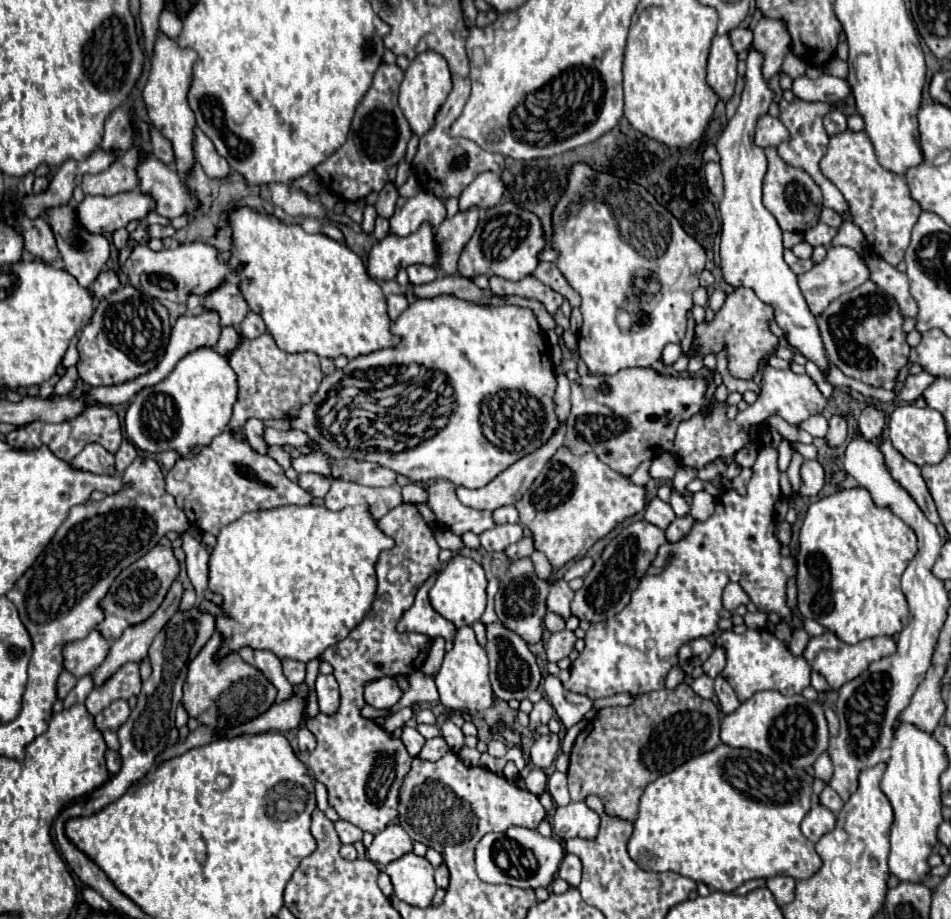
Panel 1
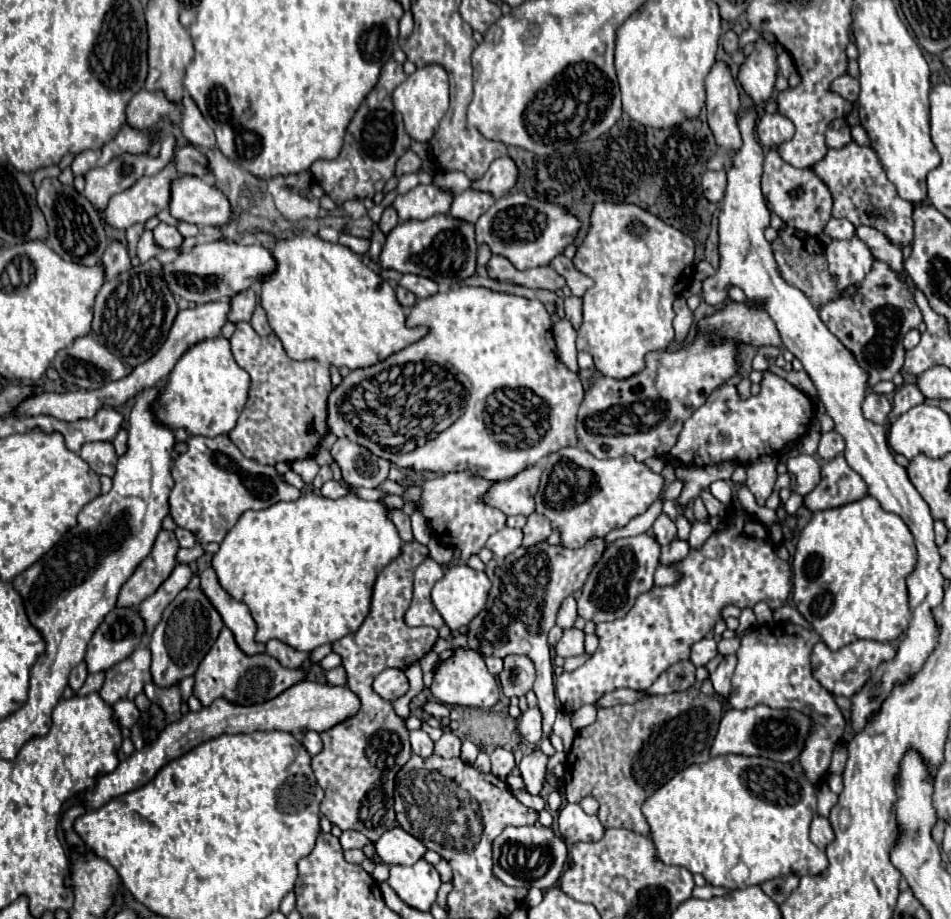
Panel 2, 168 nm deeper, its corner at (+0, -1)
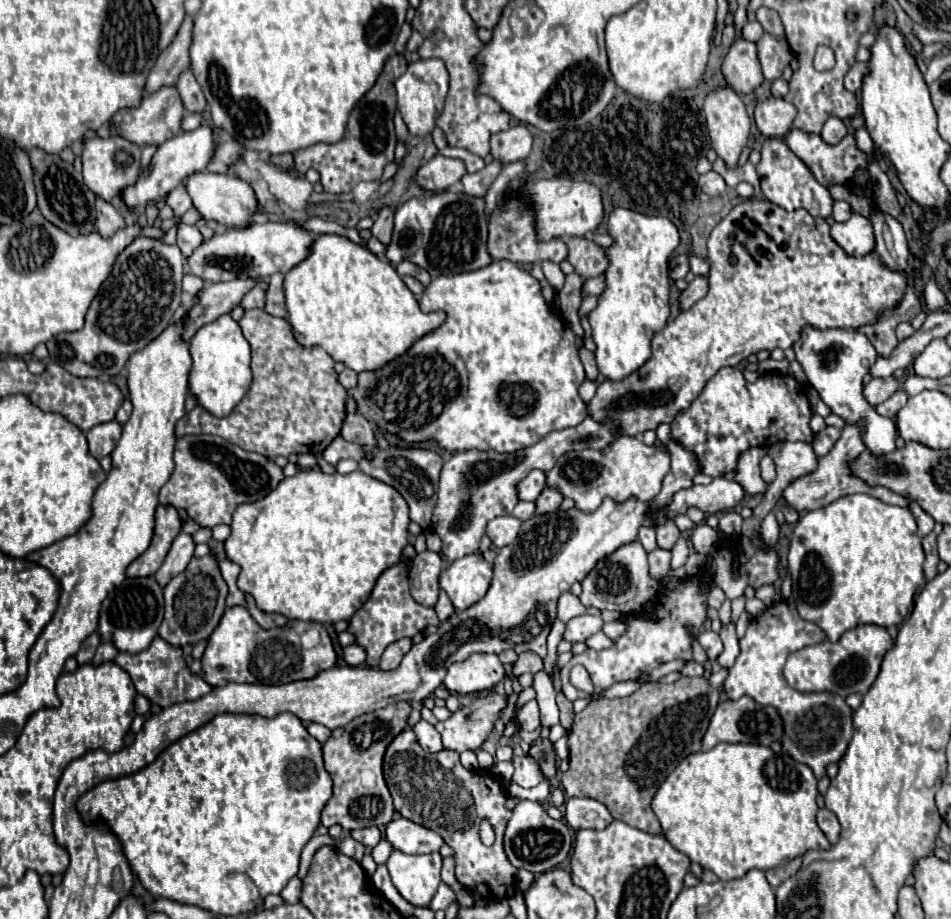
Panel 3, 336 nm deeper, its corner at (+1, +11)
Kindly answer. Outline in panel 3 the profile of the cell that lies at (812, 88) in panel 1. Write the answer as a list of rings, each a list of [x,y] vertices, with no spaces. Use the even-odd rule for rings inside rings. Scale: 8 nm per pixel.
[[[857,62],[845,76],[845,88],[849,92],[857,92],[863,84],[863,78],[869,74],[869,64],[867,62]]]

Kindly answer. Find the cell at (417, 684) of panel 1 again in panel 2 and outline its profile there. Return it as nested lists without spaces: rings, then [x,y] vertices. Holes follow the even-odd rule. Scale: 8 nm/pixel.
[[[454,564],[436,582],[436,586],[432,590],[432,602],[434,602],[436,610],[440,612],[440,616],[444,618],[444,622],[450,626],[450,630],[458,632],[458,630],[466,628],[470,624],[470,620],[486,606],[488,592],[490,592],[490,580],[484,572],[472,570],[466,564]]]

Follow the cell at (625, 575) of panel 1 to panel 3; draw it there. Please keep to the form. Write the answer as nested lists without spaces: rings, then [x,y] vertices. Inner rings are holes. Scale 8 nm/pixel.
[[[639,540],[623,544],[613,554],[599,560],[581,584],[583,584],[583,594],[579,598],[585,606],[595,606],[599,610],[617,610],[625,616],[641,614],[645,610],[645,604],[647,602],[651,604],[659,592],[659,582],[653,580],[649,574],[647,552],[643,550]],[[647,586],[649,586],[649,596],[647,596]]]

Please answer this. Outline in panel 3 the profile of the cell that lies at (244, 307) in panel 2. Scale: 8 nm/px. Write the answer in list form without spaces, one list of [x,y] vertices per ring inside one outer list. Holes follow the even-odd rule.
[[[259,280],[257,286],[243,298],[241,306],[245,310],[253,310],[253,308],[265,308],[265,288],[267,288],[267,282]]]

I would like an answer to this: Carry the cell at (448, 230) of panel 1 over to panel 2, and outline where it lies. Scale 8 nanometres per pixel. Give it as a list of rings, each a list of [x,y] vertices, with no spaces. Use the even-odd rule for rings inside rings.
[[[468,188],[462,194],[454,196],[450,216],[458,218],[458,220],[466,220],[470,224],[476,224],[478,216],[482,216],[482,212],[486,212],[486,208],[490,208],[490,204],[494,204],[494,198],[490,194]]]

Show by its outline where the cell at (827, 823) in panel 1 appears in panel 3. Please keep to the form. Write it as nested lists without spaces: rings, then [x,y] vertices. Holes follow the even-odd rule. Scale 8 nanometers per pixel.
[[[823,808],[823,810],[819,810],[819,814],[817,814],[817,824],[819,824],[819,828],[823,830],[823,834],[827,836],[827,840],[829,840],[831,844],[837,844],[839,832],[841,832],[841,824],[839,824],[837,816],[835,816],[831,810]]]

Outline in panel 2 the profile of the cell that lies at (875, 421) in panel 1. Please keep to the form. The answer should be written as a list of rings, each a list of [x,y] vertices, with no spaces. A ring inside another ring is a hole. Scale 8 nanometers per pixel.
[[[870,392],[866,398],[864,398],[864,404],[862,404],[862,412],[864,412],[864,418],[874,422],[874,424],[880,424],[884,426],[888,422],[888,414],[890,414],[892,406],[888,402],[888,398],[884,394],[874,394]]]

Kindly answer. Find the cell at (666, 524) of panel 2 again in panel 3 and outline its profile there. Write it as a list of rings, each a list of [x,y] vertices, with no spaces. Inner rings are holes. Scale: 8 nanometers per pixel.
[[[669,520],[665,526],[659,526],[655,532],[657,532],[657,546],[663,548],[663,550],[671,550],[671,548],[675,546],[677,538],[681,536],[679,528],[677,528],[675,522],[671,522],[671,520]]]

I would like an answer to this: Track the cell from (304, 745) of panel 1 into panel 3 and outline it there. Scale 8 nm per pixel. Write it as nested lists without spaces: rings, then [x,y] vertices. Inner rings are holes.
[[[315,722],[307,724],[307,730],[309,730],[309,734],[311,734],[313,738],[317,738],[321,744],[331,736],[331,730],[329,730],[329,728],[325,728],[325,726],[321,726],[321,724],[315,724]]]

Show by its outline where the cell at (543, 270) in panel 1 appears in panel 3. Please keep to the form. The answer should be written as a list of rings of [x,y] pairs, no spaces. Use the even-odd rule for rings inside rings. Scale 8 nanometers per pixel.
[[[565,238],[569,246],[567,260],[573,264],[575,272],[583,278],[595,278],[603,274],[609,266],[609,256],[605,256],[605,248],[587,238]]]

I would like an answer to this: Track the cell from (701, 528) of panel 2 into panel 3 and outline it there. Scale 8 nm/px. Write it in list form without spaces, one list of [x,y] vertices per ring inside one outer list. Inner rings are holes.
[[[699,524],[699,526],[693,528],[691,540],[693,540],[695,552],[709,554],[717,546],[717,532],[711,526],[707,526],[707,524]]]

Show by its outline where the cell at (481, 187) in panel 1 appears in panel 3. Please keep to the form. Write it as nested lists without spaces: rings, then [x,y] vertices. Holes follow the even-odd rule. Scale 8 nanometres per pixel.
[[[515,124],[509,130],[495,132],[491,136],[491,154],[495,160],[503,164],[517,162],[529,156],[533,144],[533,136],[527,124]]]

